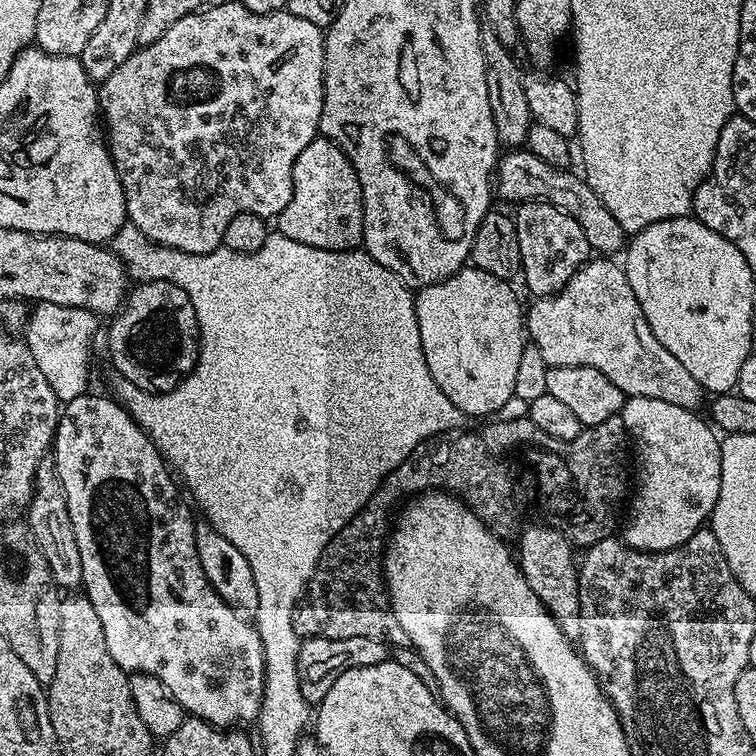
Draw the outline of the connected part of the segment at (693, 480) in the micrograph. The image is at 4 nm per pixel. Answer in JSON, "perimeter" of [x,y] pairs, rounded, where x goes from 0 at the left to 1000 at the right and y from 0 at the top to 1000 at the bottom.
{"perimeter":[[[832,524],[819,550],[839,589],[840,602],[841,598],[847,602],[847,636],[839,640],[839,655],[829,673],[831,694],[823,713],[851,730],[896,725],[933,697],[952,657],[955,611],[948,573],[926,548],[890,537],[888,532],[870,532],[870,526]]]}

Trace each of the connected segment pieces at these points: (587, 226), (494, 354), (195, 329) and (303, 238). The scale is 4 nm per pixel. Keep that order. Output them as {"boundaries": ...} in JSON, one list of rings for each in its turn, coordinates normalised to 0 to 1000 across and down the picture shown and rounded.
{"boundaries":[[[[672,198],[663,205],[653,229],[653,254],[657,261],[681,267],[716,265],[759,288],[765,299],[770,299],[770,310],[775,310],[779,329],[788,336],[824,335],[828,328],[828,308],[817,299],[817,288],[796,272],[796,262],[780,251],[771,231],[757,229],[751,222],[728,220],[728,214],[717,214],[712,204],[697,198]]],[[[615,352],[603,358],[595,368],[586,370],[583,376],[570,376],[549,388],[550,419],[558,447],[558,463],[563,468],[563,484],[569,484],[569,495],[574,500],[574,505],[579,505],[579,516],[585,516],[585,521],[590,521],[590,526],[595,526],[595,532],[601,532],[601,537],[606,537],[606,542],[611,542],[615,552],[655,552],[664,542],[664,537],[669,537],[669,532],[675,532],[675,526],[684,522],[683,501],[688,497],[688,480],[693,476],[693,455],[696,460],[696,413],[692,406],[688,409],[688,397],[683,393],[683,386],[676,381],[677,378],[673,372],[653,368],[653,362],[643,362],[643,357],[628,352]]],[[[192,370],[181,374],[168,388],[157,413],[147,419],[146,427],[148,430],[143,434],[143,466],[148,470],[148,481],[153,485],[152,491],[177,505],[177,511],[194,519],[224,519],[234,513],[239,503],[257,489],[265,472],[265,433],[246,384],[218,370]]],[[[419,183],[394,204],[394,214],[386,221],[386,261],[384,272],[364,287],[364,300],[378,315],[389,315],[389,320],[405,320],[405,325],[415,325],[426,331],[458,333],[478,327],[481,316],[481,269],[479,267],[479,246],[474,241],[474,230],[460,212],[460,205],[440,185]]]]}

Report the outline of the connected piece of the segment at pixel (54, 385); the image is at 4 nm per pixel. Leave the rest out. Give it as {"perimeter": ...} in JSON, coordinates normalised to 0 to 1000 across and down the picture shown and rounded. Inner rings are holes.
{"perimeter":[[[49,398],[44,403],[45,410],[41,413],[37,426],[34,429],[34,442],[32,440],[32,451],[36,458],[36,460],[40,463],[40,468],[45,472],[45,479],[50,483],[50,489],[54,491],[57,496],[61,499],[61,505],[66,507],[66,513],[71,516],[71,521],[74,524],[74,528],[78,529],[81,533],[90,533],[93,530],[97,530],[98,526],[103,526],[106,524],[110,524],[115,520],[116,511],[116,484],[119,481],[119,458],[122,455],[122,450],[127,442],[127,437],[130,434],[130,429],[132,429],[131,419],[123,417],[122,413],[116,410],[110,410],[108,406],[95,406],[95,405],[81,405],[81,403],[73,403],[69,399],[61,399],[56,401],[53,398]]]}

